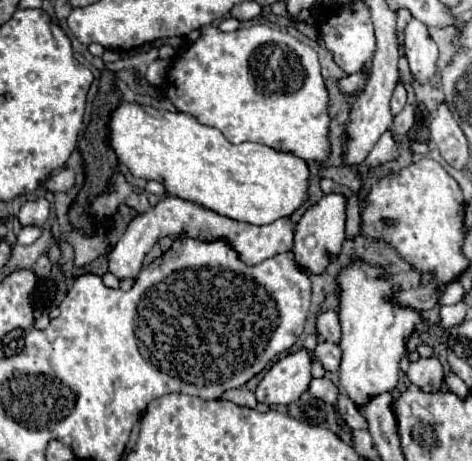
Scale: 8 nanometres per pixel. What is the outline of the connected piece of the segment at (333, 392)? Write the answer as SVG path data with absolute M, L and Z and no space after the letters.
M325 377L311 379L309 393L315 395L317 399L323 399L325 403L331 403L331 405L335 405L337 403L337 397L339 397L339 389L329 379L325 379Z

